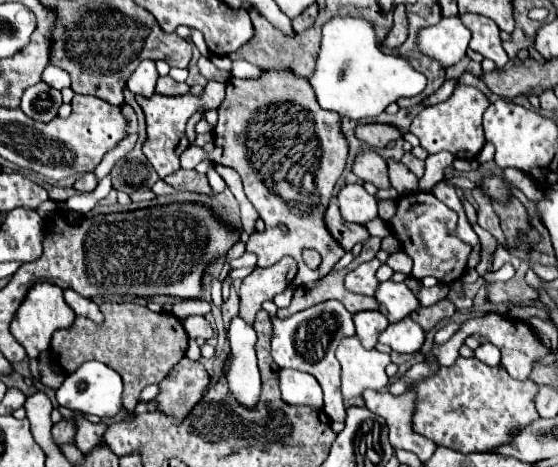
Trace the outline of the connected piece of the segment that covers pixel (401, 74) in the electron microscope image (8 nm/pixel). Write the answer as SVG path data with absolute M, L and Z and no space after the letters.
M335 17L323 25L323 43L315 73L309 79L323 109L337 111L341 117L365 119L379 115L399 97L413 97L425 89L425 77L405 59L381 51L373 27L355 17Z

